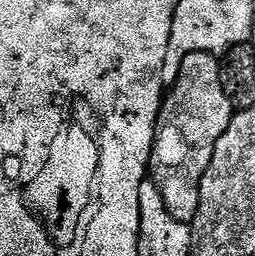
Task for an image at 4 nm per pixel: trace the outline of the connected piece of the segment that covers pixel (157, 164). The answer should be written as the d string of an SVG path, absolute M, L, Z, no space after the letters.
M195 51L185 59L179 60L180 72L176 75L176 84L167 88L160 105L160 115L156 118L156 145L152 148L150 175L162 193L162 201L166 201L170 217L187 224L191 224L193 217L198 213L202 177L214 157L218 137L226 133L234 114L234 108L222 89L220 65L221 60L211 51Z

